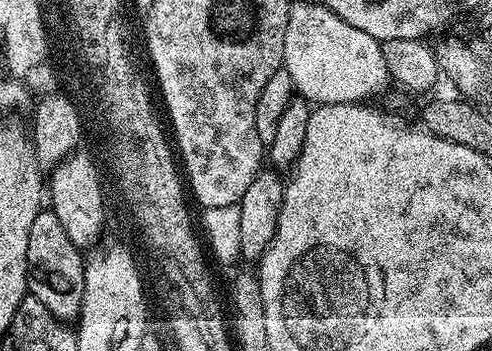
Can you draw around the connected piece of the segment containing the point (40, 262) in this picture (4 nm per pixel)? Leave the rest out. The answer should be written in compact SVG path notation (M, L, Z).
M43 207L38 210L36 219L32 219L32 228L28 231L28 255L26 256L26 288L29 296L40 299L48 311L63 323L77 318L84 299L84 271L86 261L83 250L68 239L60 219L56 219L54 210Z

